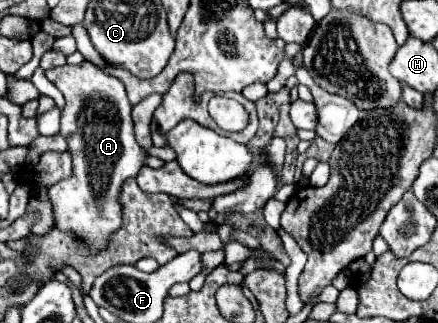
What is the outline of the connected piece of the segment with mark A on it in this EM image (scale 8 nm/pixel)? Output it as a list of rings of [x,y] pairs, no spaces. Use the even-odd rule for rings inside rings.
[[[91,62],[51,68],[45,76],[65,96],[61,134],[73,156],[71,178],[49,188],[55,224],[59,230],[85,240],[93,252],[99,252],[109,242],[109,234],[121,226],[121,206],[117,202],[121,184],[137,176],[147,154],[135,140],[131,104],[121,80],[105,74]]]

